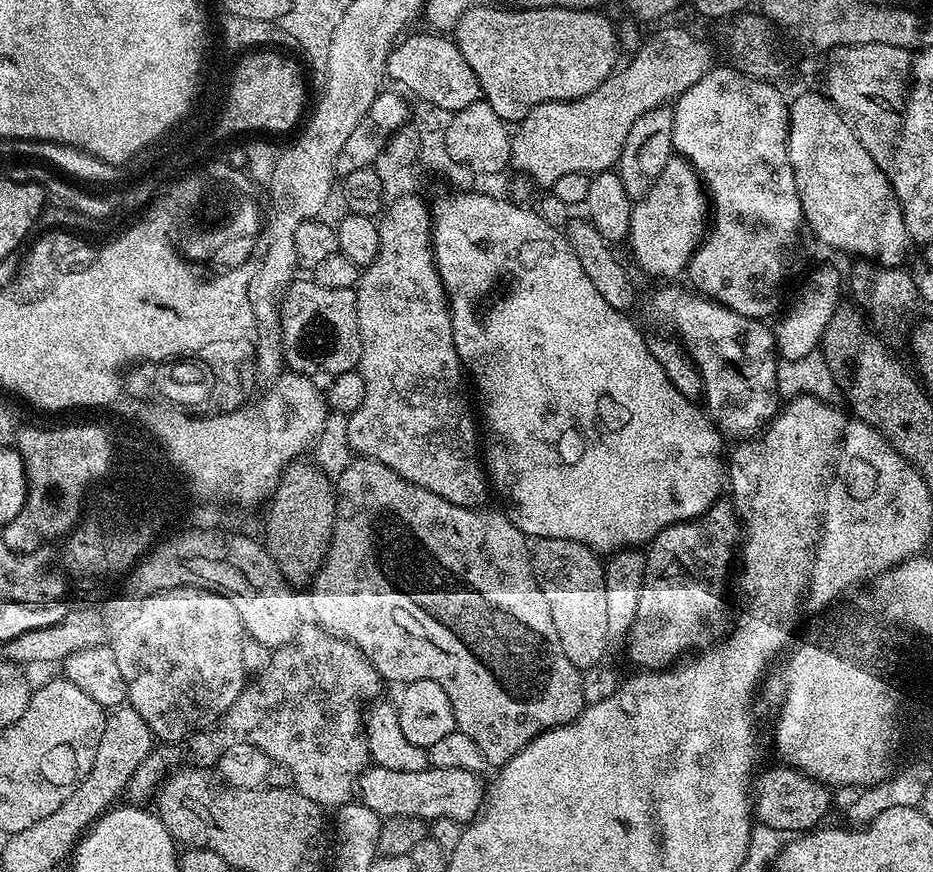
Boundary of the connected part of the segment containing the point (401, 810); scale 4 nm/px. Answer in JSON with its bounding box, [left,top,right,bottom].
[357,765,486,824]

